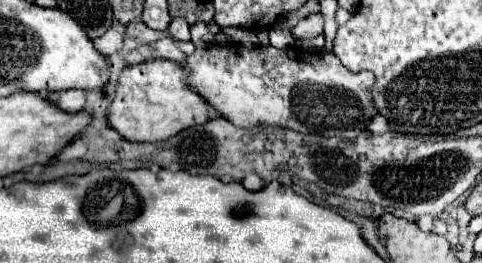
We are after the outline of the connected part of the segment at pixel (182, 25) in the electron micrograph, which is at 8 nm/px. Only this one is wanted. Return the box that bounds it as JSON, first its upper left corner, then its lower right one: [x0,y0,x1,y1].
[169,19,191,41]

